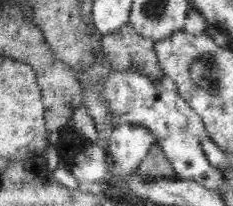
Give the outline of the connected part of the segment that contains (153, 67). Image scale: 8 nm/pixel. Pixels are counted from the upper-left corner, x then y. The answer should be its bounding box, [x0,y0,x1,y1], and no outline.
[100,23,165,86]

